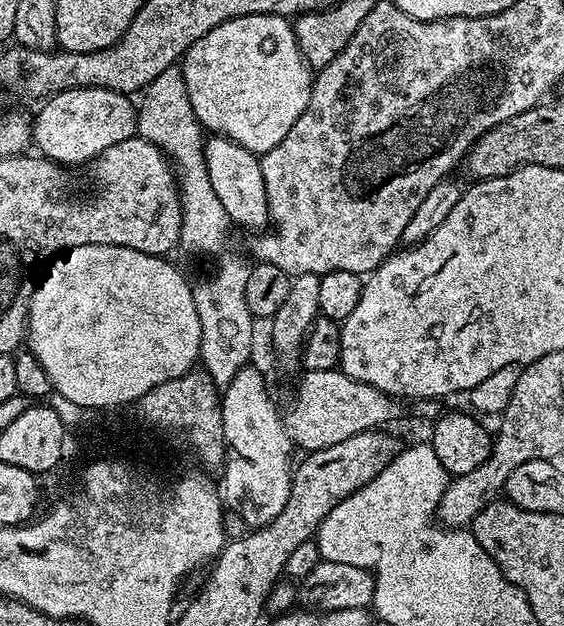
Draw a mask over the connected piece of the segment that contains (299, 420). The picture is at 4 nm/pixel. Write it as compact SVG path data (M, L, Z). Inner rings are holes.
M308 370L302 371L299 383L295 386L295 395L287 402L287 407L282 407L281 419L283 428L292 443L299 446L303 452L329 448L333 444L341 444L341 440L349 440L349 436L357 436L366 430L386 427L386 422L391 422L399 414L400 403L391 395L373 388L369 384L361 384L353 380L342 370Z

